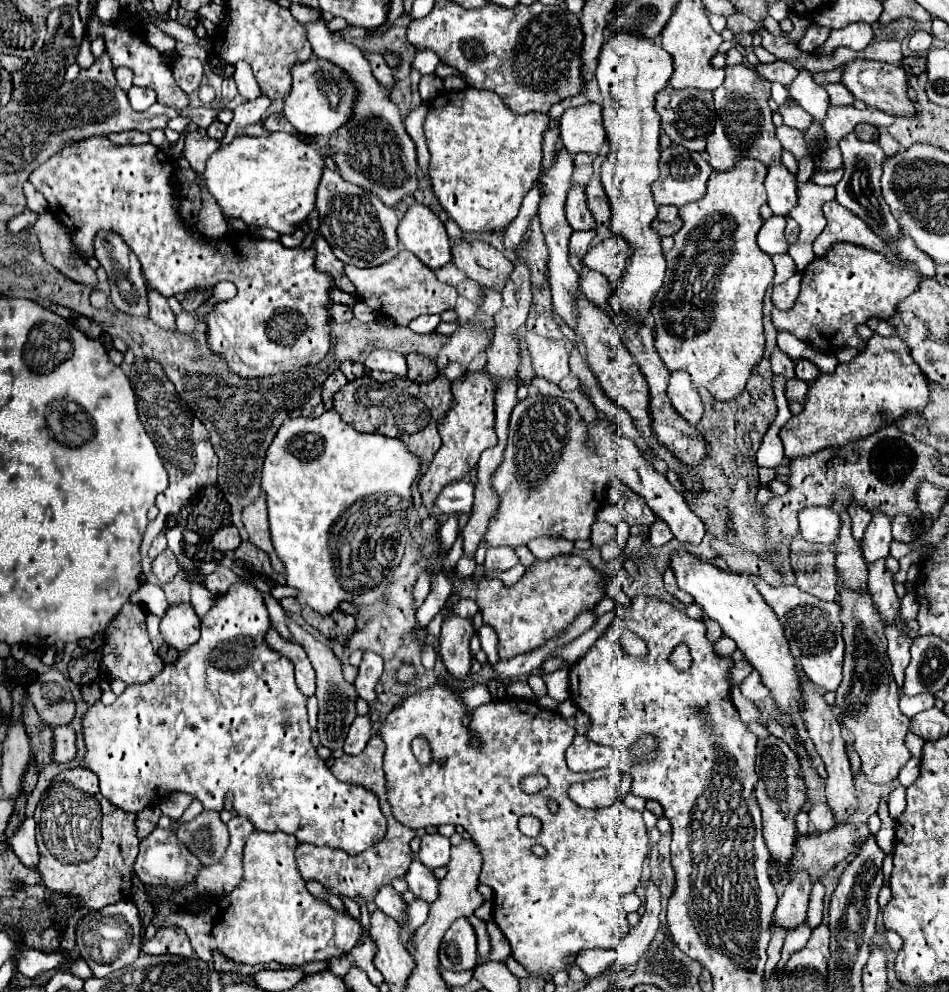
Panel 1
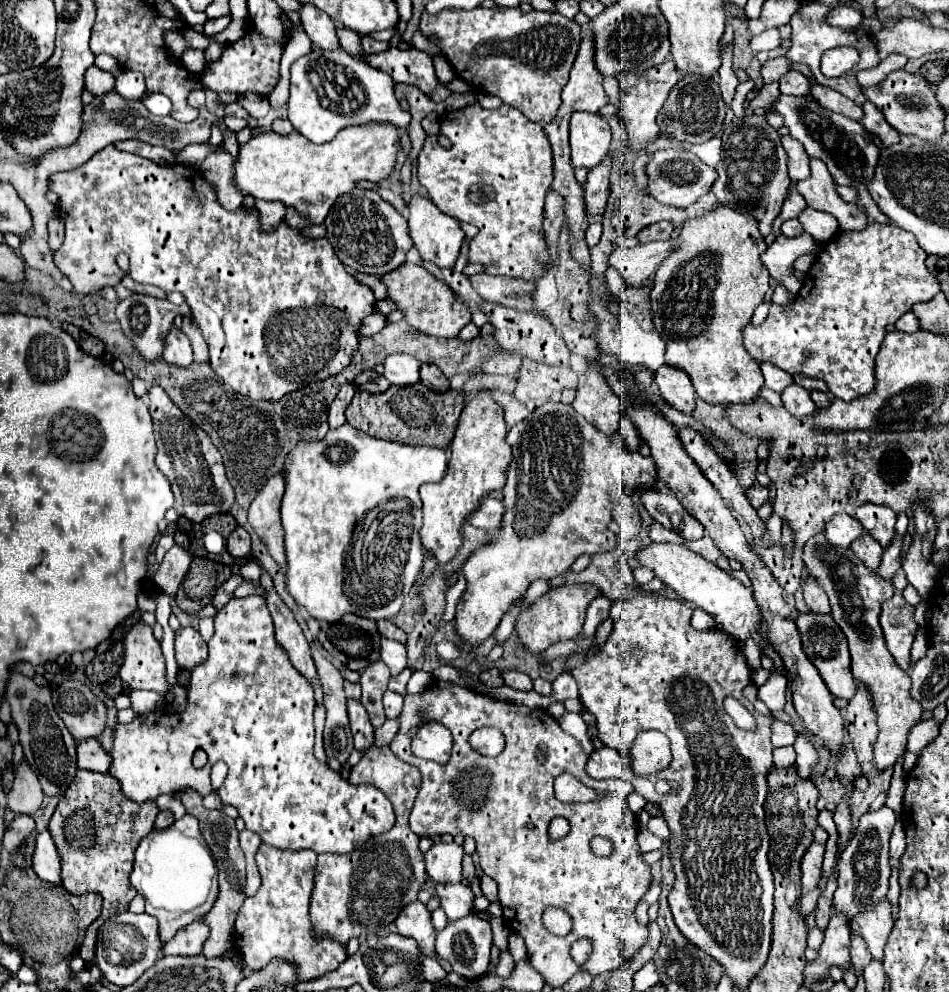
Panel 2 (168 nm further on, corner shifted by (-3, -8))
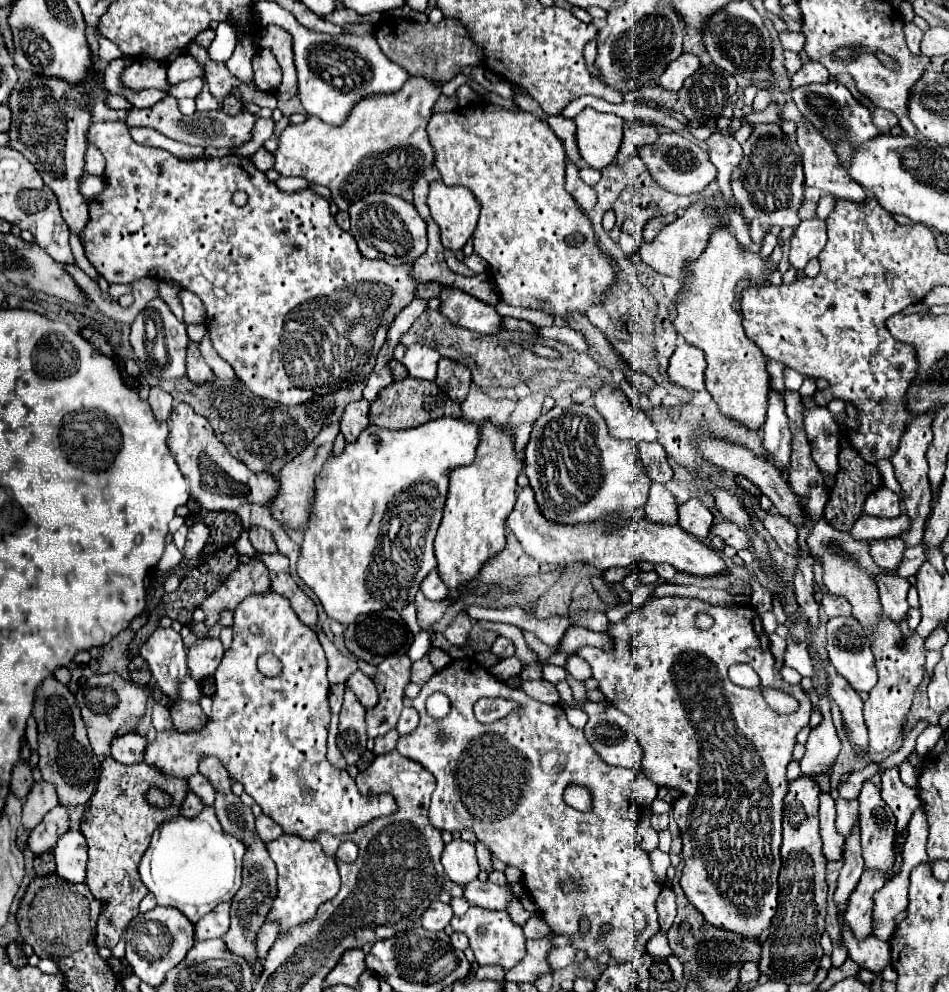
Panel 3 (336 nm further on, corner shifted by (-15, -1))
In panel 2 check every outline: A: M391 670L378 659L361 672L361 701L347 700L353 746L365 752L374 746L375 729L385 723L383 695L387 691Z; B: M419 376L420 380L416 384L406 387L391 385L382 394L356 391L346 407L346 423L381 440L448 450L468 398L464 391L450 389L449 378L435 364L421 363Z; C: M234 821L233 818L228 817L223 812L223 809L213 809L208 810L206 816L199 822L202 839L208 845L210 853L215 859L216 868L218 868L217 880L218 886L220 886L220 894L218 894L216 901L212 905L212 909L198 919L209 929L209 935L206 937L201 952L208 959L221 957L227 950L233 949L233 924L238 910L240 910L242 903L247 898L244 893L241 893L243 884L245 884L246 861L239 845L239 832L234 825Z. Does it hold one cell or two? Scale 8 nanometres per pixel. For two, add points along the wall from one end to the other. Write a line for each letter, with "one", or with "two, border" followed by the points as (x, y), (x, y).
A: two, border (361, 701), (360, 703), (365, 709), (370, 723), (375, 728)
B: two, border (418, 381), (434, 391), (442, 392), (449, 389)
C: one

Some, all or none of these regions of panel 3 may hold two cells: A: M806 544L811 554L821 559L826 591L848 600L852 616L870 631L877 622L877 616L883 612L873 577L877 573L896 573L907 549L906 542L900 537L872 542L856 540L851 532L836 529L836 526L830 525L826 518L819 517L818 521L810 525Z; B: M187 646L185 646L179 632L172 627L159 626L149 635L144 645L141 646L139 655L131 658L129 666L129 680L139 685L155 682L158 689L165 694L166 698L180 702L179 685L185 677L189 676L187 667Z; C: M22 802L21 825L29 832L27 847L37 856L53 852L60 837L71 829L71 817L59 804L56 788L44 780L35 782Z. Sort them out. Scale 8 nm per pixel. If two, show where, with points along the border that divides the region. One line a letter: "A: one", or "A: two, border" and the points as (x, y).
A: two, border (870, 542), (869, 555), (883, 571)
B: two, border (139, 653), (139, 656), (148, 665), (152, 680)
C: two, border (59, 804), (43, 818), (29, 832)

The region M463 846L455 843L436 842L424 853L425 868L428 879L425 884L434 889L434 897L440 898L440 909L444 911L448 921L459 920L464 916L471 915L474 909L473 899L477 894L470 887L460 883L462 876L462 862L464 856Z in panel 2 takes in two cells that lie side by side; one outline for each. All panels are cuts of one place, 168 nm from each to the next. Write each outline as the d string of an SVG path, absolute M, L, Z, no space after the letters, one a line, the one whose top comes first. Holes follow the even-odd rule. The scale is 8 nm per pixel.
M442 841L434 843L424 853L427 877L437 883L460 883L464 854L462 845Z
M429 878L425 884L434 889L434 897L440 898L440 909L444 911L448 921L459 920L472 914L473 899L477 892L470 887L461 883L437 883Z

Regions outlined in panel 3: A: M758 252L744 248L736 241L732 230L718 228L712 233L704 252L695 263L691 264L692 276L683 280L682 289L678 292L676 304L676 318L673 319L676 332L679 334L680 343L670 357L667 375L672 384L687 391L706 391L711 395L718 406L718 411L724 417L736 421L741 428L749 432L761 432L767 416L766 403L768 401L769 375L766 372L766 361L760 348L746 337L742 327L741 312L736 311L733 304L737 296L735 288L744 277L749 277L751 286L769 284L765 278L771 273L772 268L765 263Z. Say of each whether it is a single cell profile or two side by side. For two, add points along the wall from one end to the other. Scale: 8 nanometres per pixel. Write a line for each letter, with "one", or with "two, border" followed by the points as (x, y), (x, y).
A: two, border (681, 340), (697, 346), (703, 353), (706, 363), (703, 381), (705, 388)

